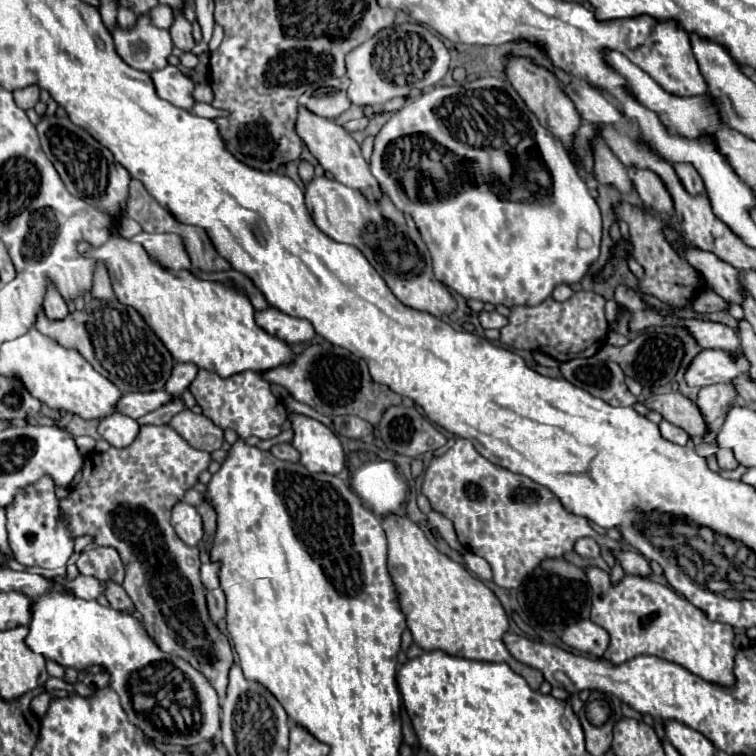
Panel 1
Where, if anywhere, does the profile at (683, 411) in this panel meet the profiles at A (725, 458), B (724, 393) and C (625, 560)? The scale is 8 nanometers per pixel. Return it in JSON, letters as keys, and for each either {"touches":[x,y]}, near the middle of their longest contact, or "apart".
{"A":"apart","B":{"touches":[703,418]},"C":"apart"}

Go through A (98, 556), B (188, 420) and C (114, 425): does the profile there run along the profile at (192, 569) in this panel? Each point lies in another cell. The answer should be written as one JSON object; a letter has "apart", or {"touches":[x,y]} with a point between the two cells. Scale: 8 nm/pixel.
{"A":{"touches":[119,557]},"B":{"touches":[187,441]},"C":{"touches":[130,443]}}

